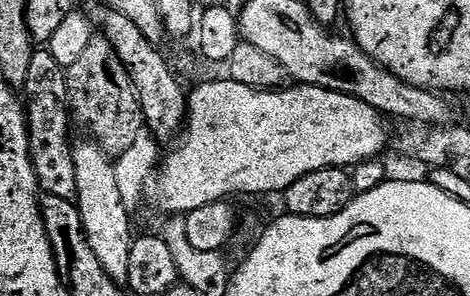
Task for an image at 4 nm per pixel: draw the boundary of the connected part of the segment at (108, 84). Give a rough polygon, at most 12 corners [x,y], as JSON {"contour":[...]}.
{"contour":[[93,33],[68,71],[75,121],[110,156],[145,133],[132,74]]}

